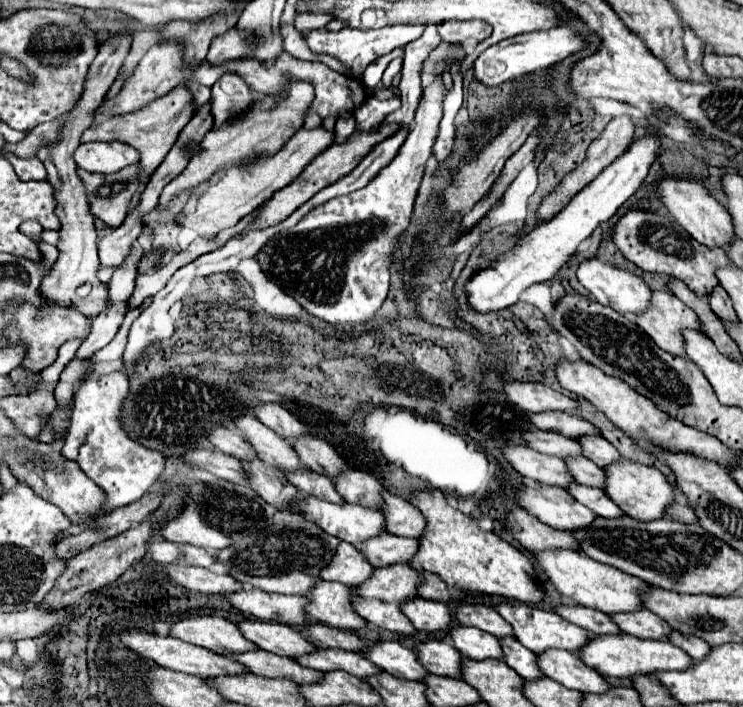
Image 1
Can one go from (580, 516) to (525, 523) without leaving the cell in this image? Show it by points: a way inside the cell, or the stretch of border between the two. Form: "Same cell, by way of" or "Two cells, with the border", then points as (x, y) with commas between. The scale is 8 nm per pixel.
Two cells, with the border (520, 507), (526, 509), (528, 513), (536, 516), (541, 522), (548, 524), (551, 528), (574, 533)

